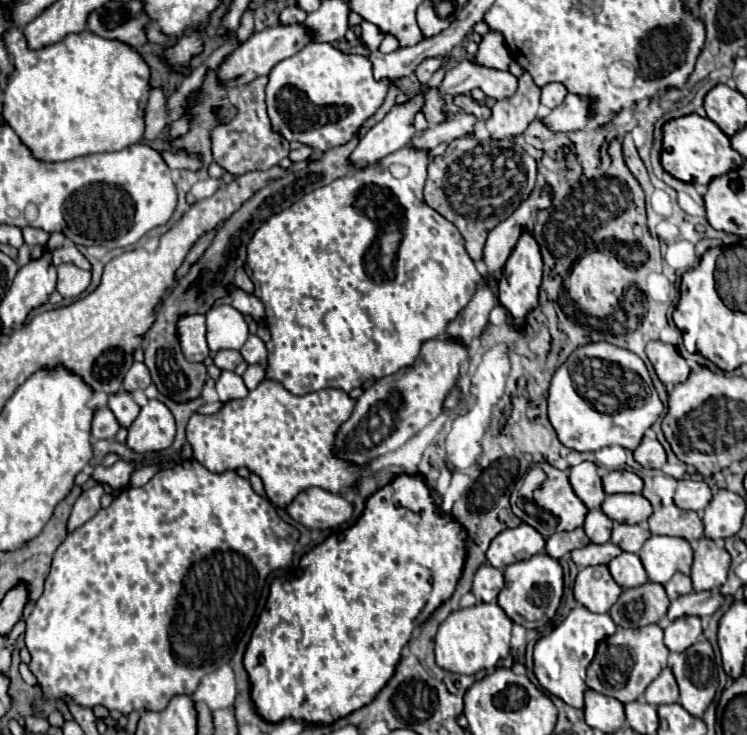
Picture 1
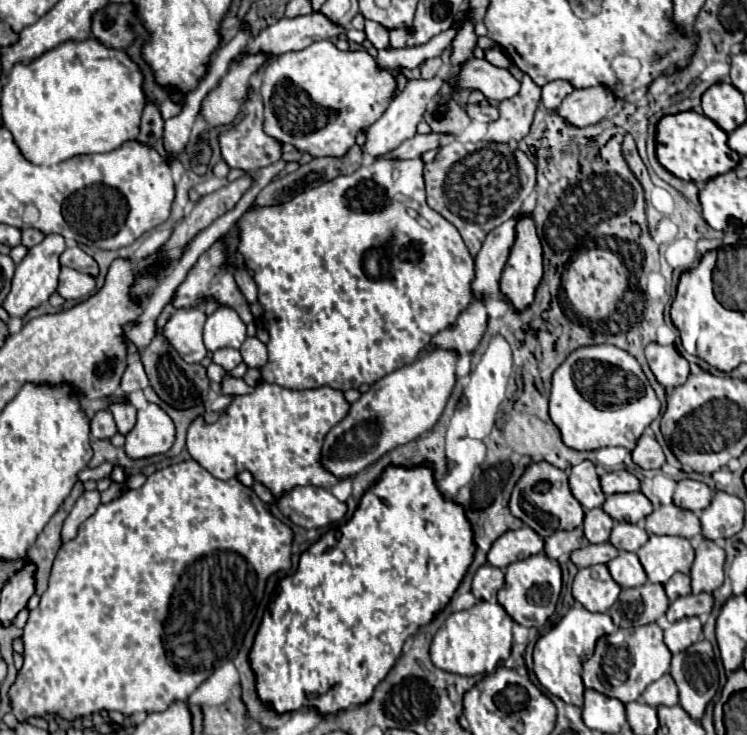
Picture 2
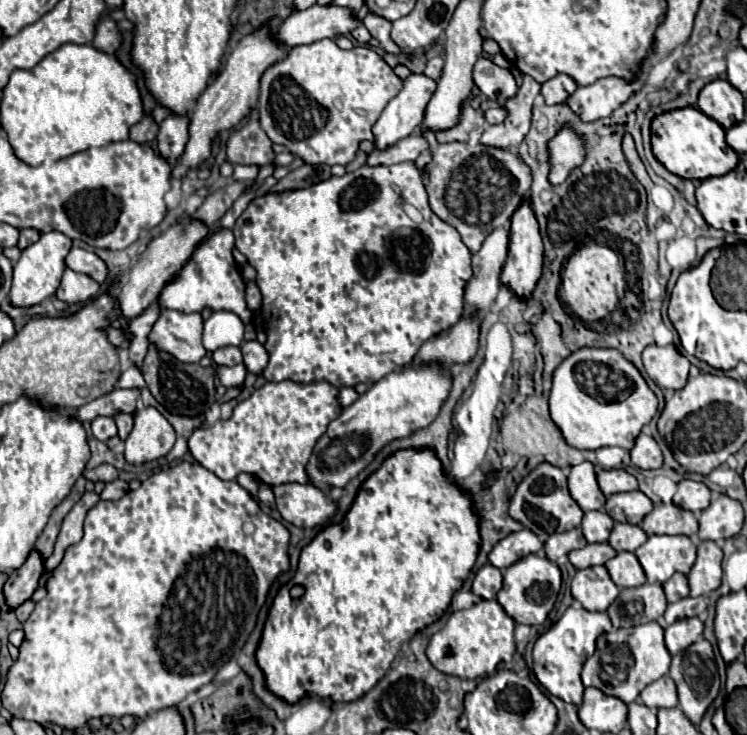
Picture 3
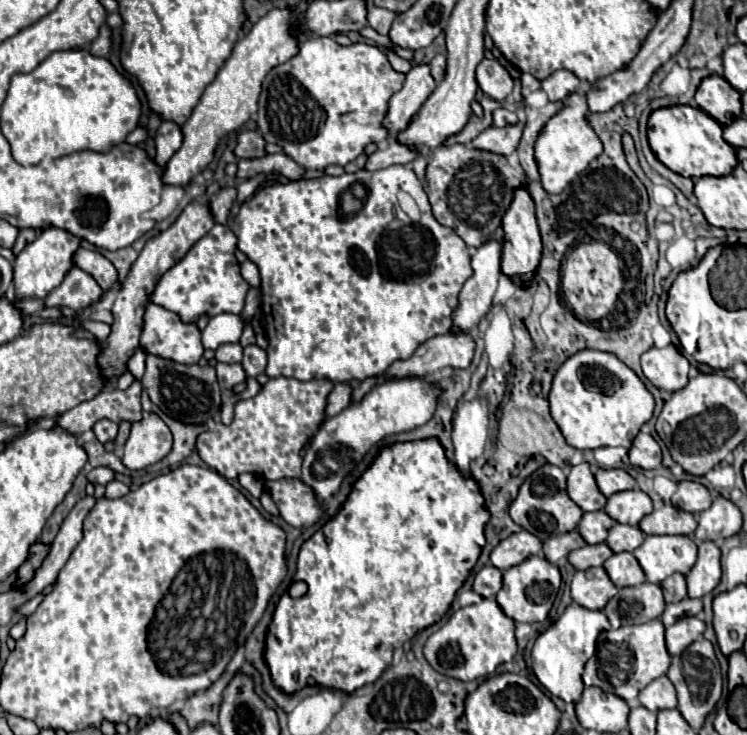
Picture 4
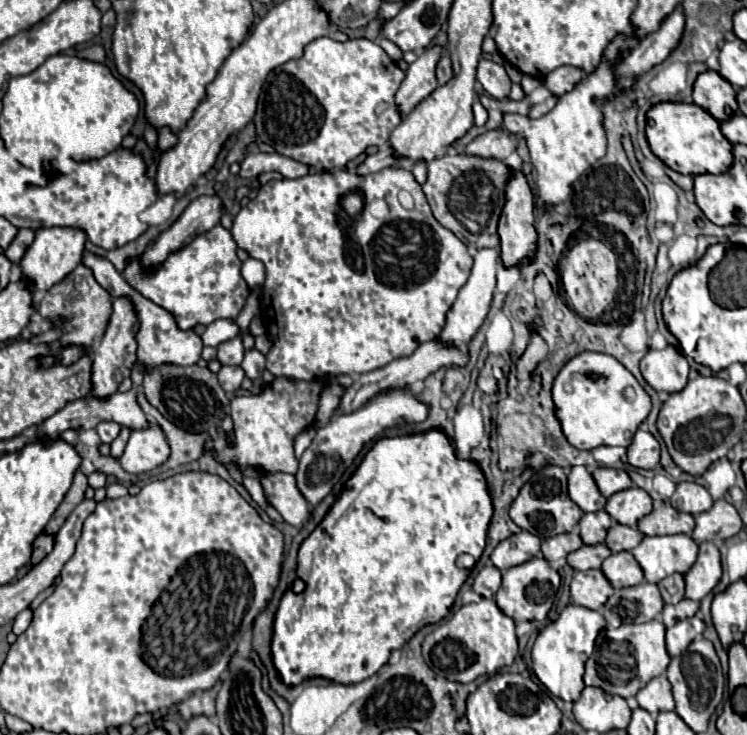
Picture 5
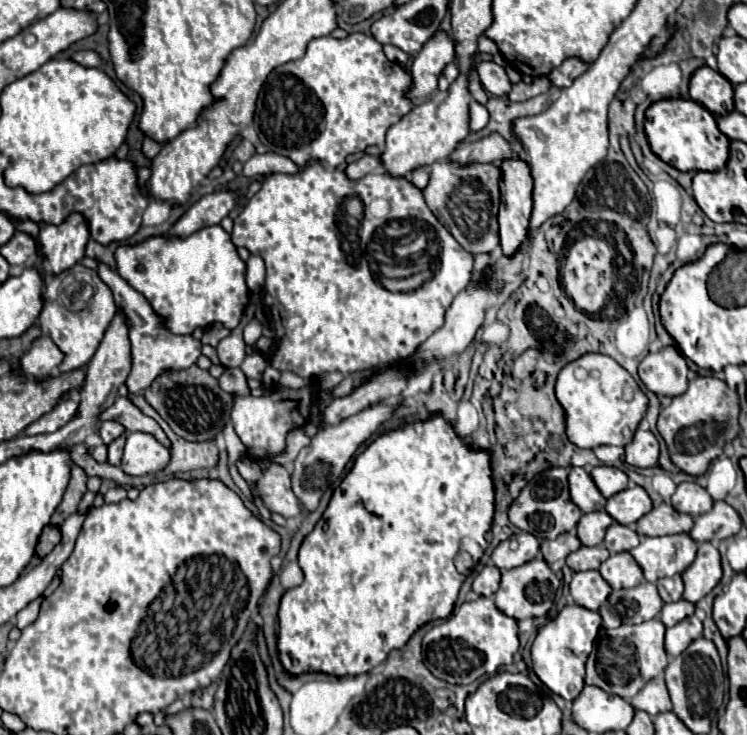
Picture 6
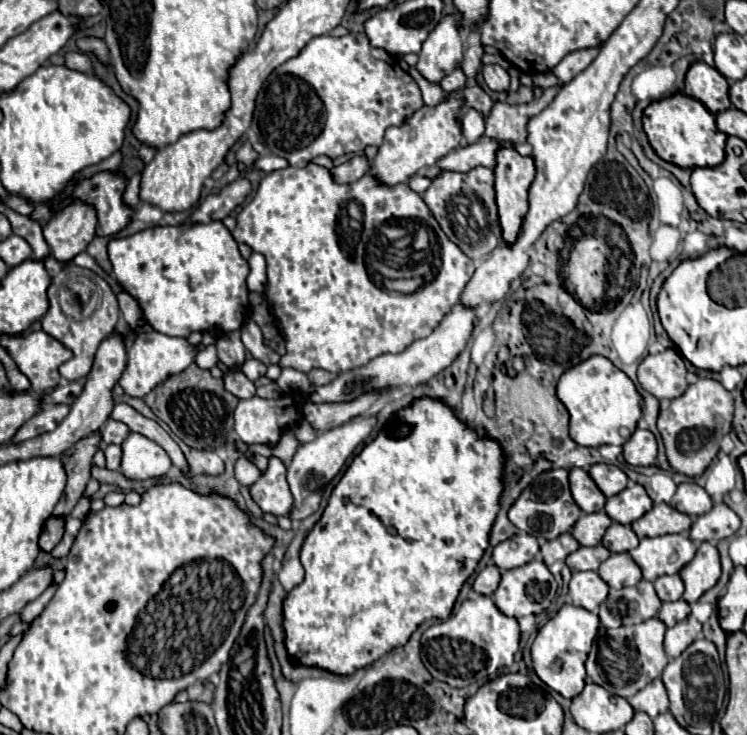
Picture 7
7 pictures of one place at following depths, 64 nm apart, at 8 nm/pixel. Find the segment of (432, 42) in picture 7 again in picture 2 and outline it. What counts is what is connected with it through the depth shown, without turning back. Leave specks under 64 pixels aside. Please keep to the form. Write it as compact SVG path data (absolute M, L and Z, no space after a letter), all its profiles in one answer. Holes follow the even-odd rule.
M434 76L432 80L410 80L406 84L406 88L390 102L390 106L386 108L386 112L380 116L380 120L376 120L370 128L368 128L368 138L366 142L362 144L362 154L368 154L372 158L378 158L378 156L384 156L384 154L390 154L392 150L396 150L404 140L412 138L416 134L416 124L422 120L428 104L434 100L436 92L440 90L442 86L442 78L440 76Z

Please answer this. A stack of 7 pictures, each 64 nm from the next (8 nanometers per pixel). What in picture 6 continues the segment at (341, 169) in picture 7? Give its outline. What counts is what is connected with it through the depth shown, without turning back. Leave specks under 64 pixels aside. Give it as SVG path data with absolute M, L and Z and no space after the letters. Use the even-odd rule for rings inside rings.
M366 154L366 156L362 156L360 160L348 164L346 176L352 178L352 180L358 180L358 178L362 178L362 176L366 176L366 174L370 174L370 172L382 168L382 166L384 166L384 162L382 162L380 156L368 156L368 154Z

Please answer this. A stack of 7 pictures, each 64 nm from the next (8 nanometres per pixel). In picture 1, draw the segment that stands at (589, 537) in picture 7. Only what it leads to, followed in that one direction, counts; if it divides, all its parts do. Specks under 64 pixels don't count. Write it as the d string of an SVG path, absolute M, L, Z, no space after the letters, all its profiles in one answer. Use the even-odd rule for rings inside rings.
M590 510L588 516L586 516L586 522L584 522L584 530L586 530L586 536L590 538L590 542L604 544L604 542L610 540L612 524L614 522L604 512Z

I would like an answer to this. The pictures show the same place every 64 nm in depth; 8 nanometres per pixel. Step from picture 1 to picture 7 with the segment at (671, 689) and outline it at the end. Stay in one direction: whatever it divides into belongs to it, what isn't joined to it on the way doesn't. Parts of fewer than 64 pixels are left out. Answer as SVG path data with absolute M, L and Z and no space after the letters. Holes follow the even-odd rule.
M654 678L654 682L646 684L638 694L634 694L630 700L630 706L634 710L646 712L650 718L668 712L668 694L664 688L664 682L660 678Z

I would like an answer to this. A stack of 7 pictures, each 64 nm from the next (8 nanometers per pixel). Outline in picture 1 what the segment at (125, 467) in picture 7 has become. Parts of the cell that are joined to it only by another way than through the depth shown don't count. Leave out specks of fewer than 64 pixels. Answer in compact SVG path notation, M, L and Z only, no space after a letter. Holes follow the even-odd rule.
M148 400L138 418L128 428L126 444L134 452L158 452L172 444L176 436L174 416L160 400Z

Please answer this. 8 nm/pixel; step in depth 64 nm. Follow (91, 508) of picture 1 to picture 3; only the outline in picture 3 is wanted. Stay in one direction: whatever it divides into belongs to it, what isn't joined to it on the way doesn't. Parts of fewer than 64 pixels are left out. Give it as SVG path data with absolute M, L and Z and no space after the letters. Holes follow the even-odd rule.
M86 492L76 504L74 508L68 512L68 516L64 518L62 522L62 530L58 534L58 540L56 540L56 546L54 546L54 554L46 560L46 570L52 572L60 560L62 560L62 554L64 550L70 546L70 544L76 544L80 538L82 538L82 522L86 518L86 514L90 512L90 508L94 508L98 504L100 496L96 492Z

